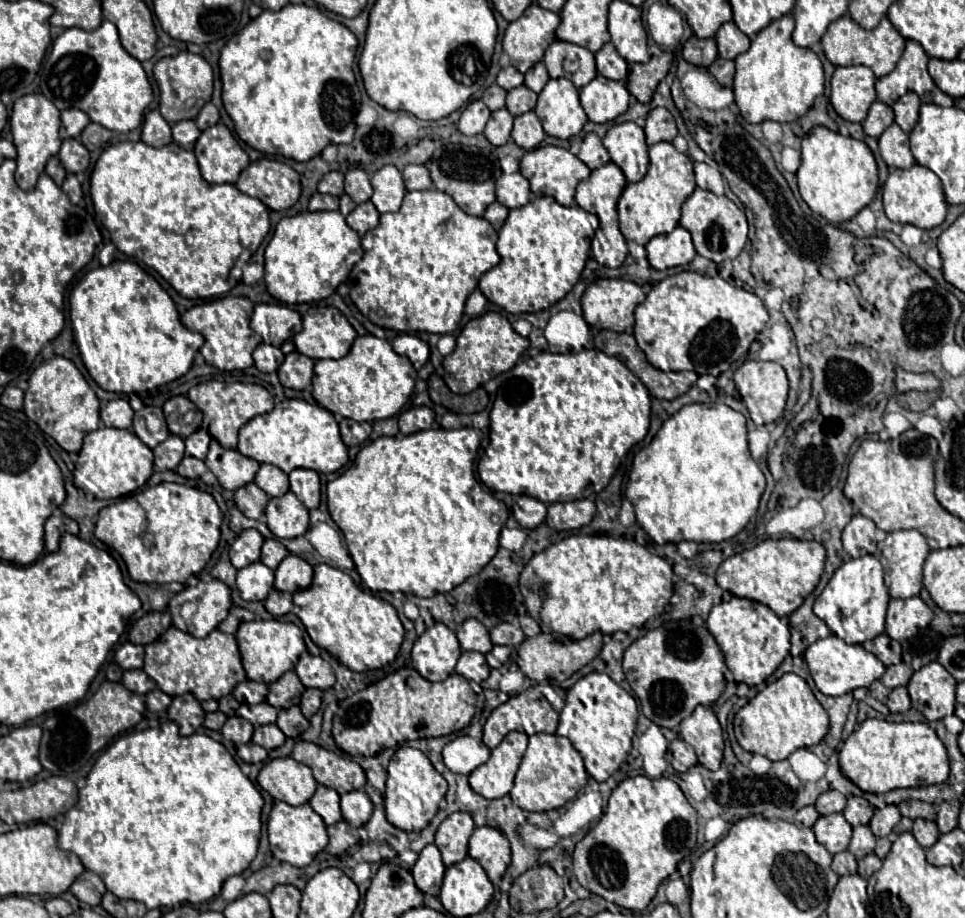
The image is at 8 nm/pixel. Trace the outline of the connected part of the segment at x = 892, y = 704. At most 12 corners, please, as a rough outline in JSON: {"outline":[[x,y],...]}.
{"outline":[[895,687],[889,693],[887,707],[891,713],[909,711],[905,687]]}

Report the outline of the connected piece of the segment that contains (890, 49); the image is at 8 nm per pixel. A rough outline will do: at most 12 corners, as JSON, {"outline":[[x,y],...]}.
{"outline":[[887,17],[867,31],[833,21],[823,51],[833,65],[891,73],[905,39]]}

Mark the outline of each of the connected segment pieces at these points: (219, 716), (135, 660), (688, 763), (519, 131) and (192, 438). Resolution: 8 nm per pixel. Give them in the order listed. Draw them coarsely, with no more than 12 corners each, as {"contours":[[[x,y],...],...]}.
{"contours":[[[221,711],[207,713],[205,725],[207,729],[219,731],[227,715]],[[123,643],[115,651],[121,669],[143,667],[143,647]],[[679,737],[669,743],[671,765],[683,773],[697,765],[693,747]],[[533,111],[515,117],[511,137],[529,151],[543,141]],[[197,429],[185,439],[185,455],[205,459],[209,433]]]}

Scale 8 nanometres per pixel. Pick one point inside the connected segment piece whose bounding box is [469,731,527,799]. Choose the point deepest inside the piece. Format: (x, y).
(493, 779)

